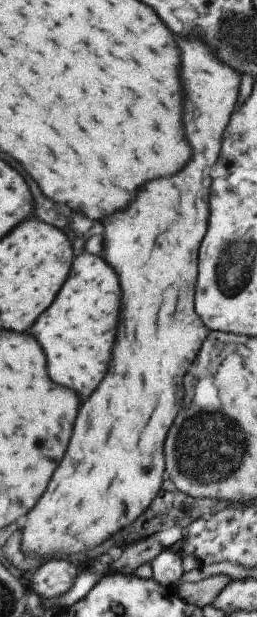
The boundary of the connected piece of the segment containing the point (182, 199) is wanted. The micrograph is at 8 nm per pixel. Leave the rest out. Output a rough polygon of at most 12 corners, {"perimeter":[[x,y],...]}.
{"perimeter":[[177,38],[189,162],[101,222],[109,370],[25,516],[63,558],[133,522],[205,326],[209,170],[239,75]]}

